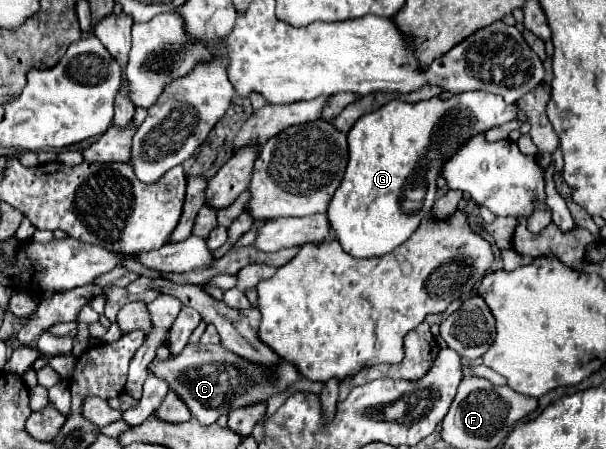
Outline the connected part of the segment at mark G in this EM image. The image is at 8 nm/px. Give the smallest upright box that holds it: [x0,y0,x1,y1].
[326,91,516,259]

